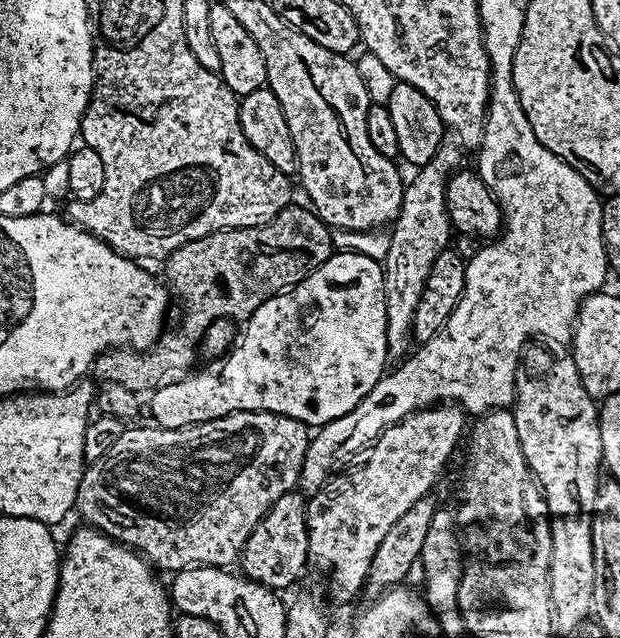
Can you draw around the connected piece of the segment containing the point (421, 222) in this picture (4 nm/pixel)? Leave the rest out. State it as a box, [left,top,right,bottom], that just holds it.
[384,143,460,354]

